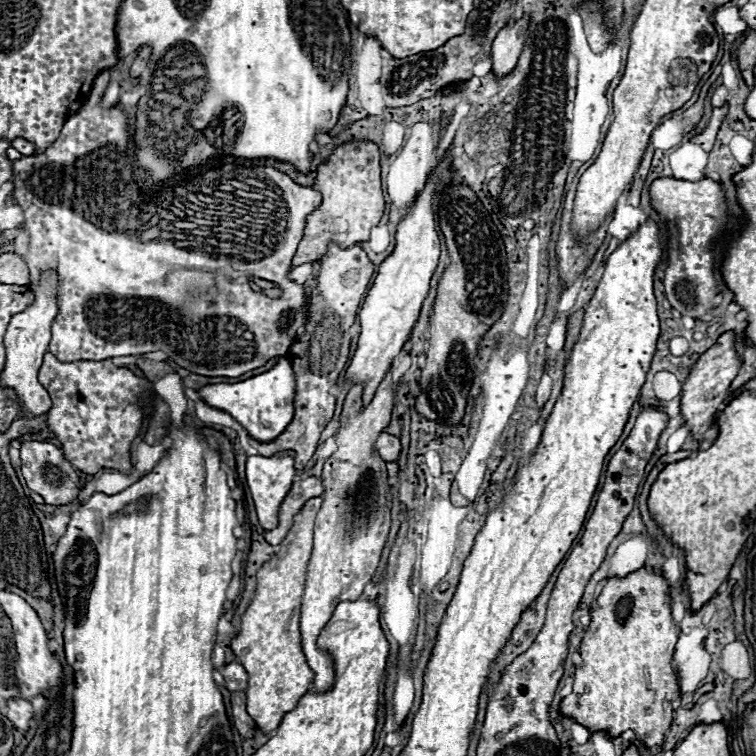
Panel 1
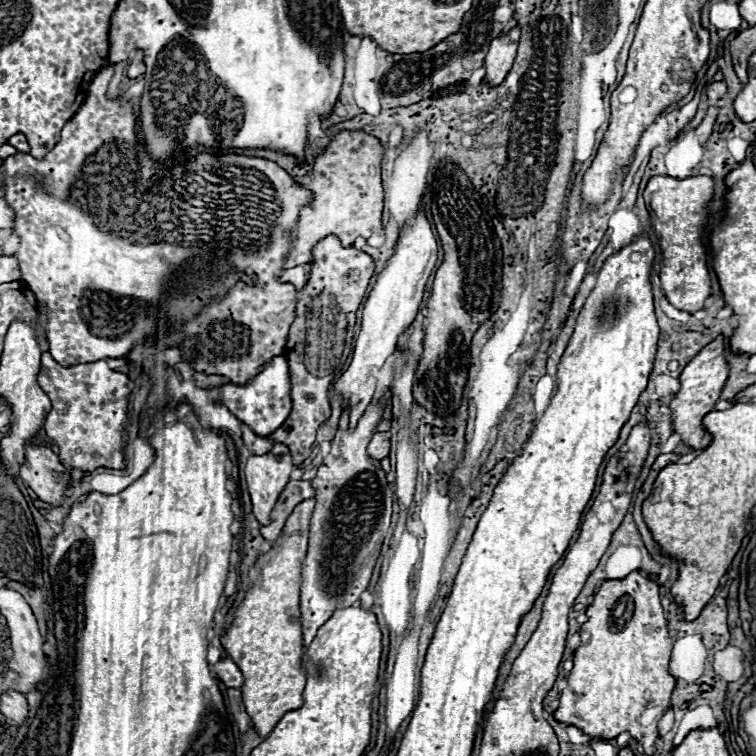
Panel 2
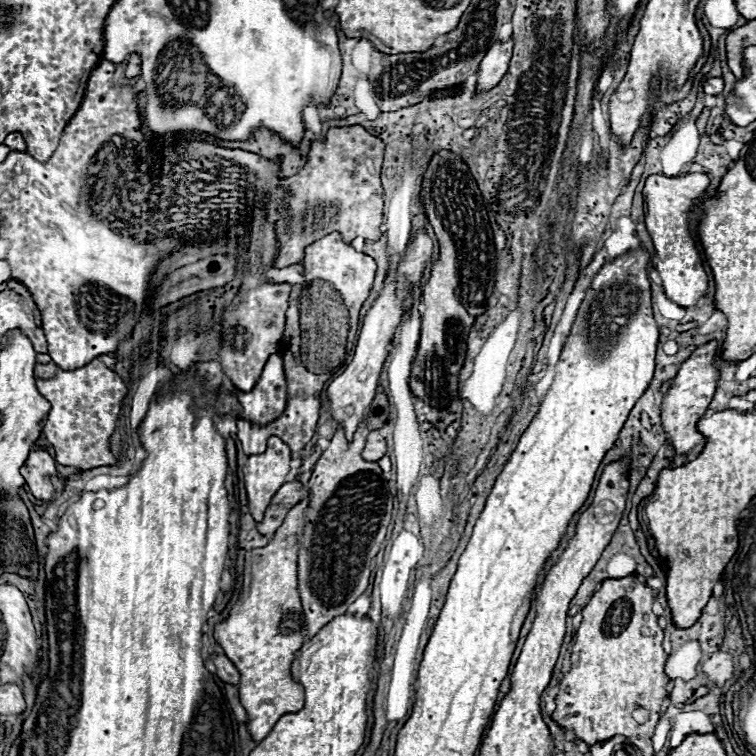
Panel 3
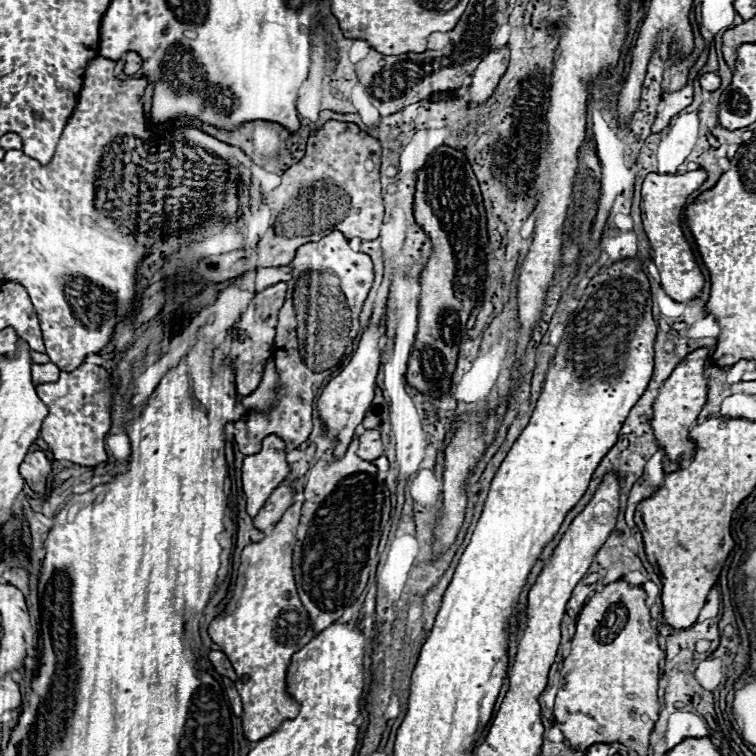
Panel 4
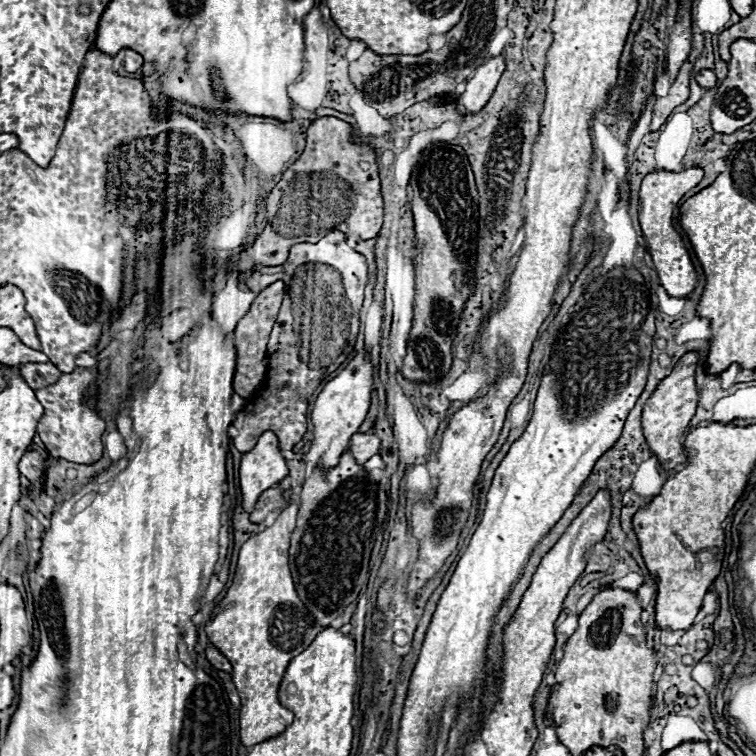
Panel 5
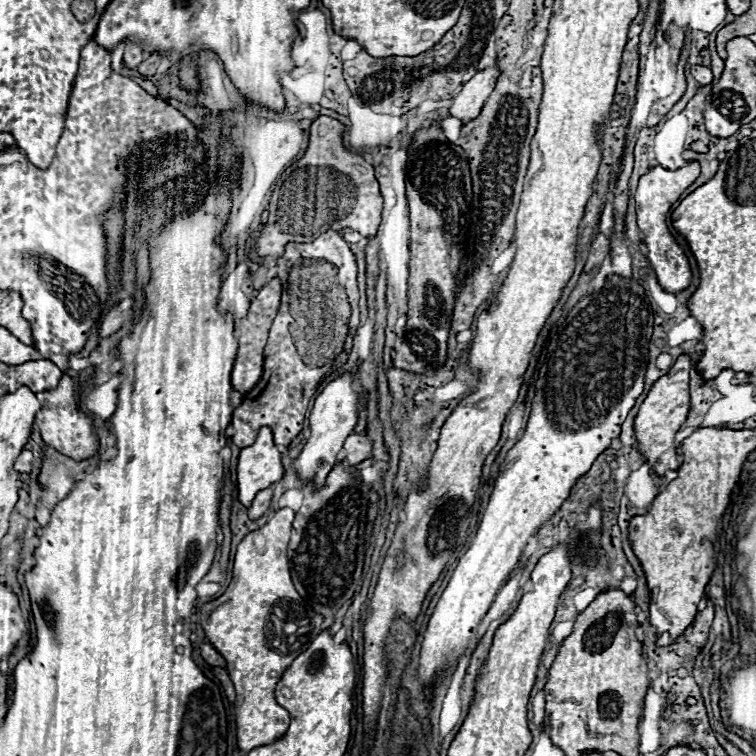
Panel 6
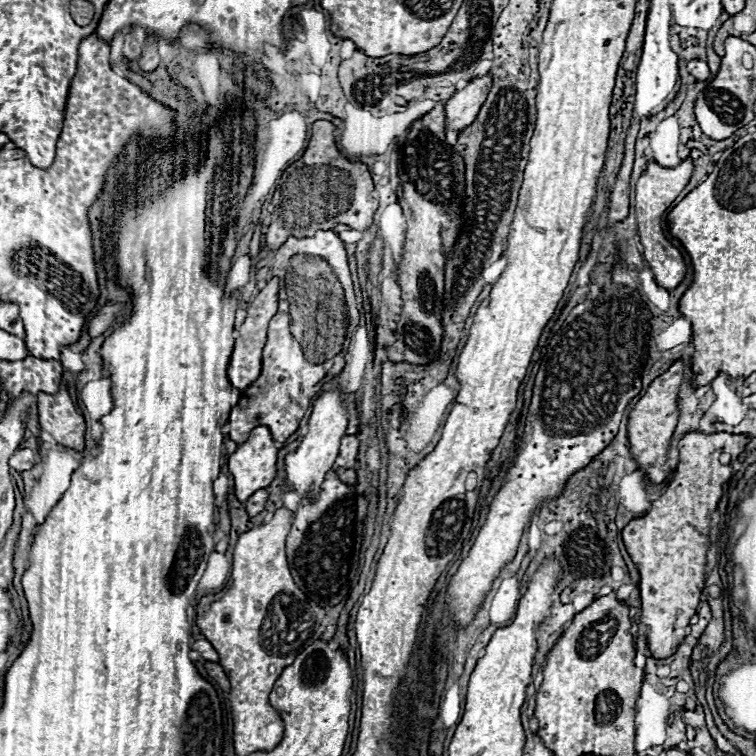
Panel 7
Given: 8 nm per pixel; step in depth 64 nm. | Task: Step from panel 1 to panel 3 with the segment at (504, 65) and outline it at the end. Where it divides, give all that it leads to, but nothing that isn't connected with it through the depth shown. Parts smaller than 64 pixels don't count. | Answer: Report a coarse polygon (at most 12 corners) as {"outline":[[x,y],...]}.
{"outline":[[494,42],[478,68],[478,90],[492,90],[506,76],[512,48]]}

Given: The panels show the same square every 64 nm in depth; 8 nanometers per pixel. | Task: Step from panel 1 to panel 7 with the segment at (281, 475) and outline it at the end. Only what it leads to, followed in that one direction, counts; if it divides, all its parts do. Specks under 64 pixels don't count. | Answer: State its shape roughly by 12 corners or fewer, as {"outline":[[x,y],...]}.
{"outline":[[266,426],[228,460],[236,498],[246,502],[278,472]]}

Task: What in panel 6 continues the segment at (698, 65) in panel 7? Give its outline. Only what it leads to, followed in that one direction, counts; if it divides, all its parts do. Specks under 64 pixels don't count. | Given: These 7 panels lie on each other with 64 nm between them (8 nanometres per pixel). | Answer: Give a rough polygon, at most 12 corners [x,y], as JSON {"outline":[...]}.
{"outline":[[692,66],[692,76],[700,86],[714,80],[712,70],[706,66]]}

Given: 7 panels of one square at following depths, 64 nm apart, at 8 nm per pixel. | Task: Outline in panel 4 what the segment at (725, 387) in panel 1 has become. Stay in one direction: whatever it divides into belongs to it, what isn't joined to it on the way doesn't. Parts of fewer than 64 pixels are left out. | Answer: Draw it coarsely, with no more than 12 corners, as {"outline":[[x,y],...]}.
{"outline":[[710,348],[688,354],[660,388],[650,420],[672,462],[696,448]]}

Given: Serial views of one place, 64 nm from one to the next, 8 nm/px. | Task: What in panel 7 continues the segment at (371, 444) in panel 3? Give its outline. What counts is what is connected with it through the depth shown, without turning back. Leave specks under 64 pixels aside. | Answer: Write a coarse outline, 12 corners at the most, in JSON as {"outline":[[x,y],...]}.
{"outline":[[344,436],[340,464],[354,468],[360,454],[360,438]]}

